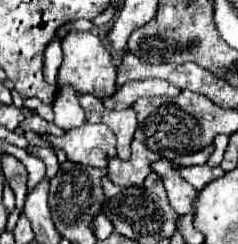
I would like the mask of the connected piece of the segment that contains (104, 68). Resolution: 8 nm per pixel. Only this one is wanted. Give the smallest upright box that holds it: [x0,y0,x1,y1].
[57,33,117,99]

